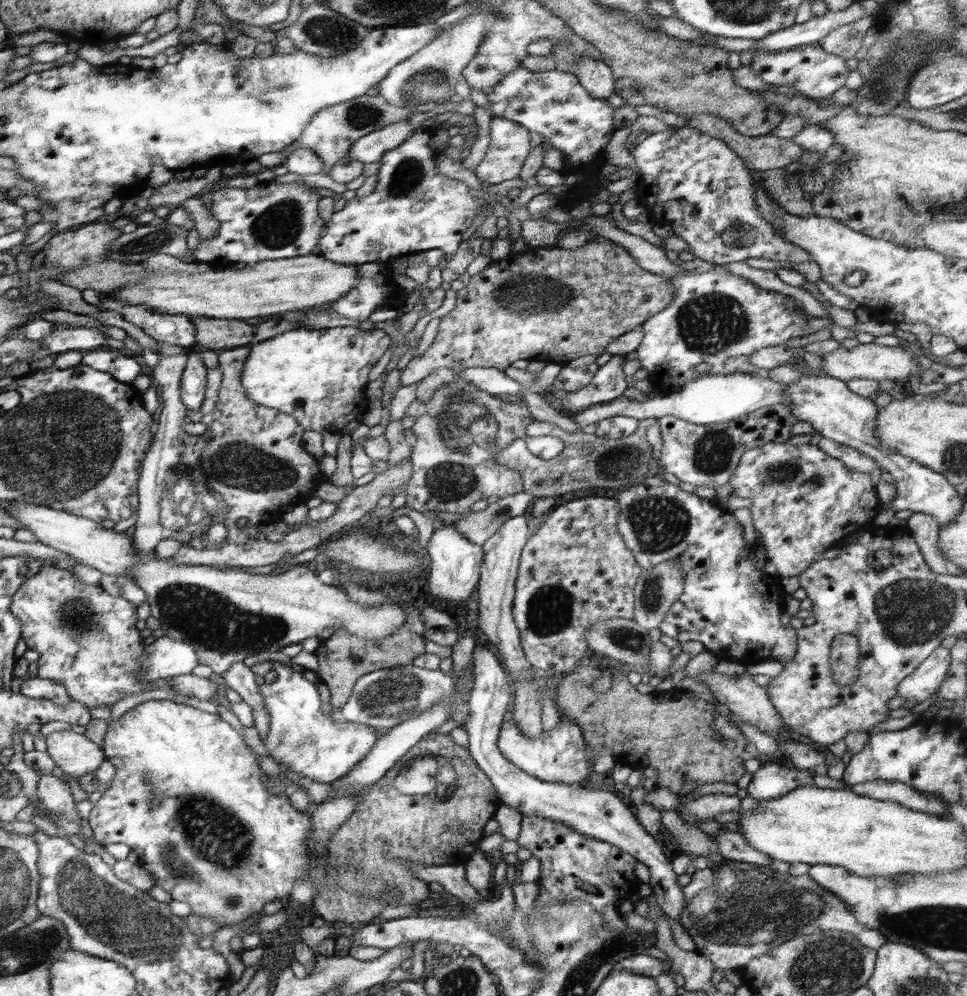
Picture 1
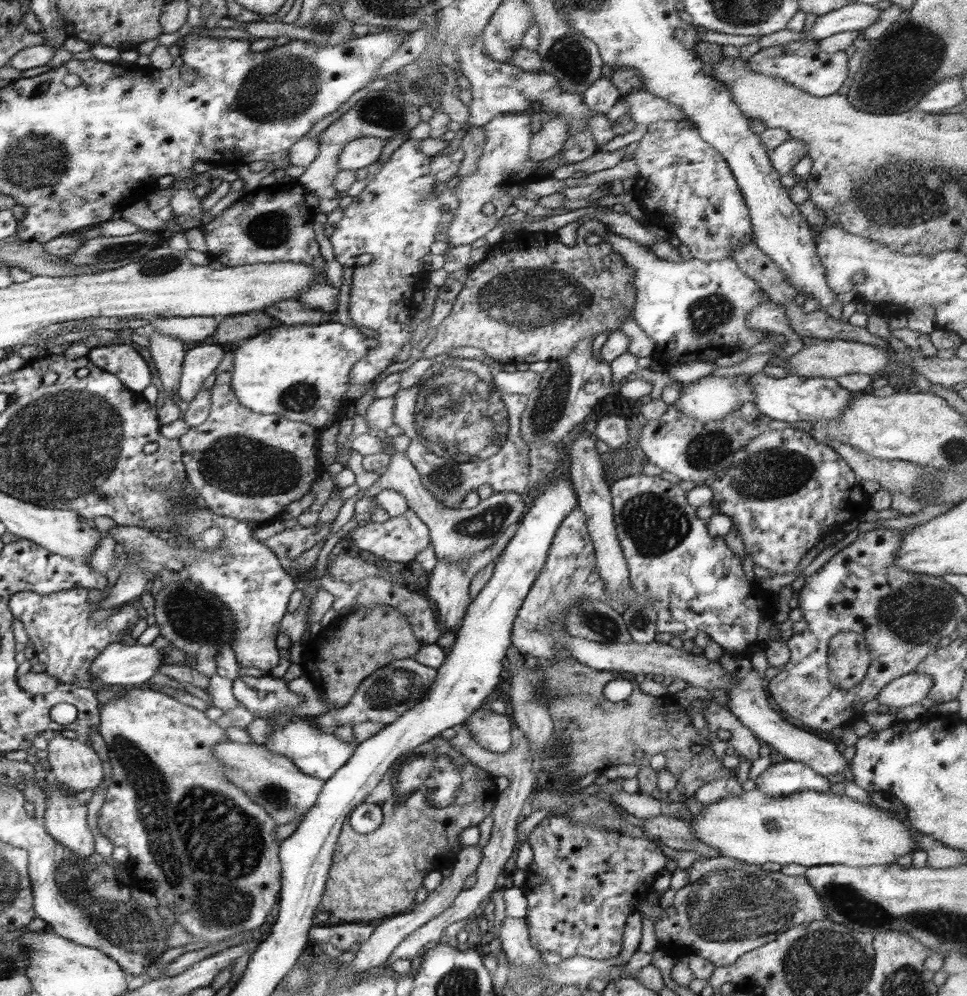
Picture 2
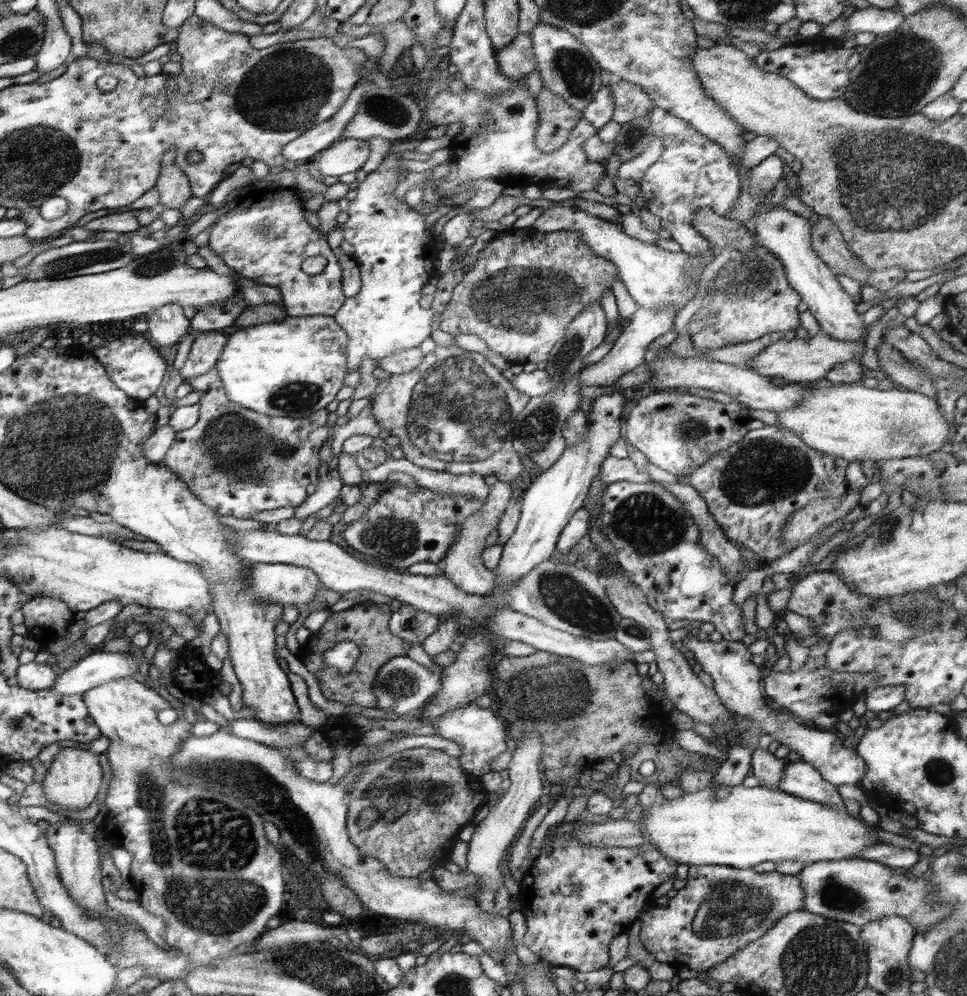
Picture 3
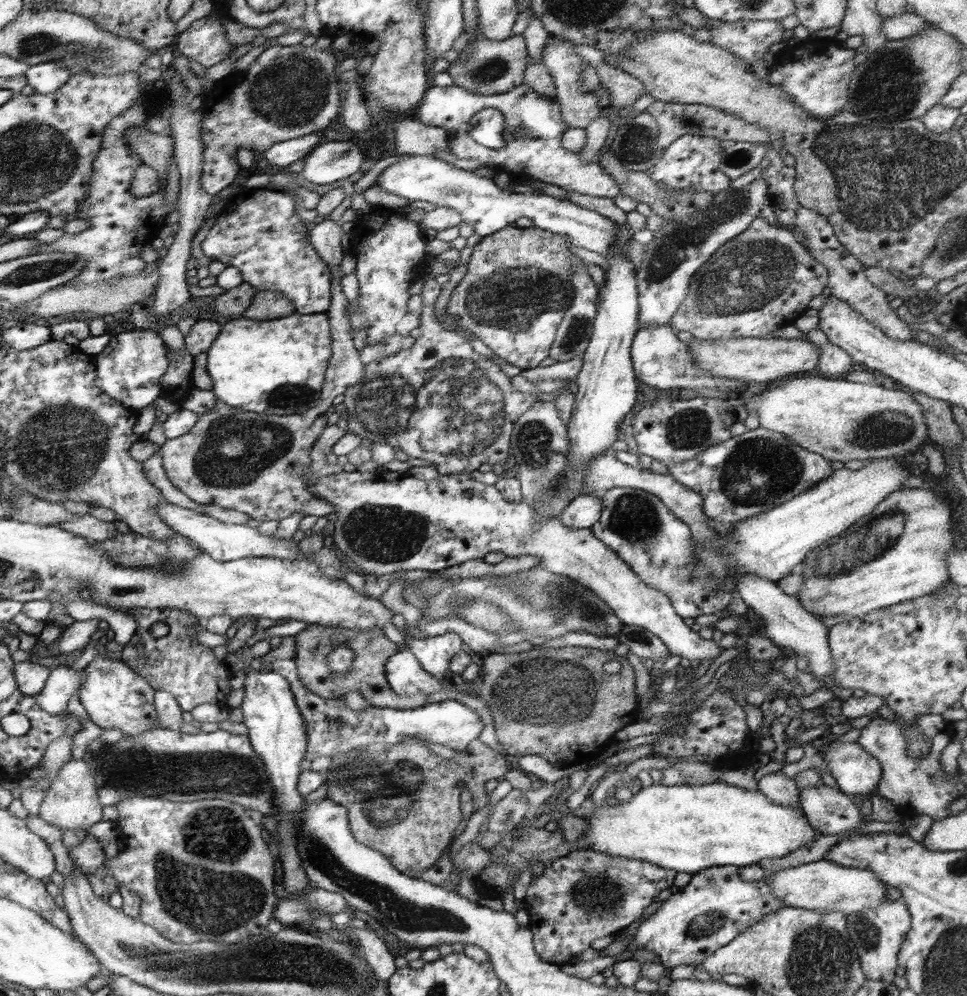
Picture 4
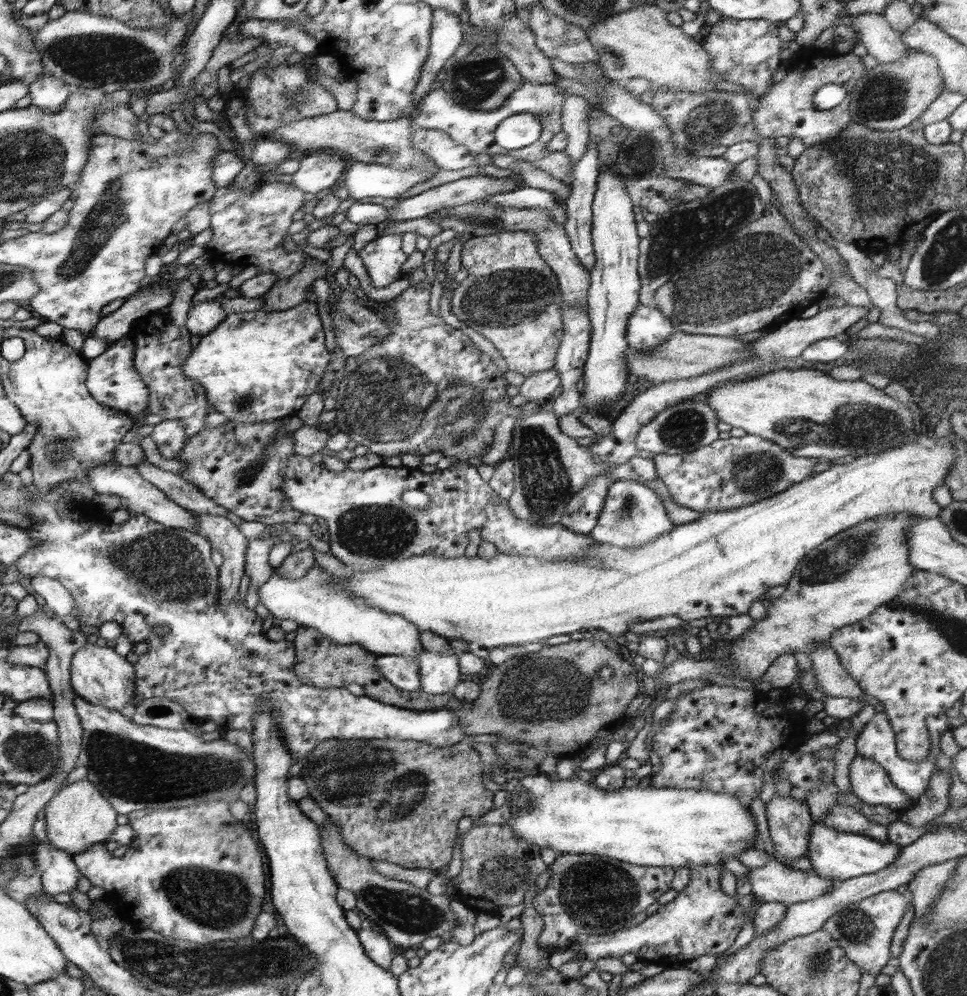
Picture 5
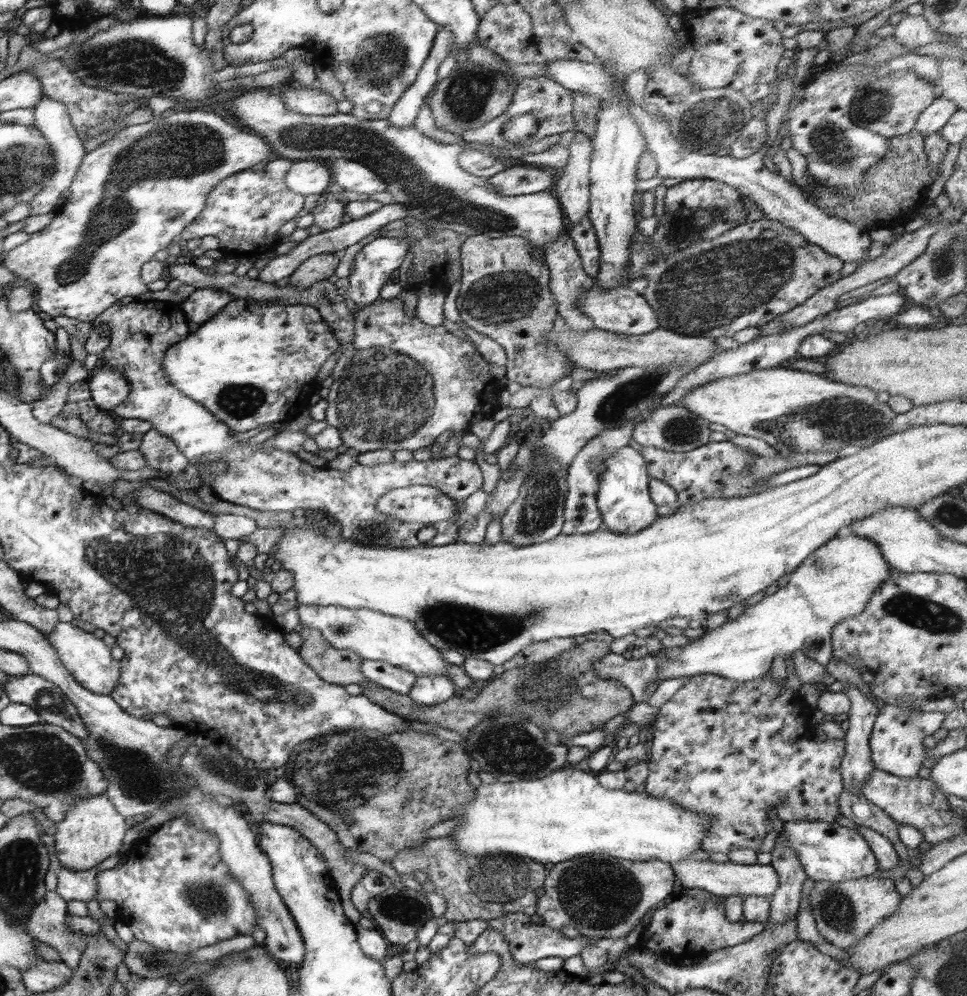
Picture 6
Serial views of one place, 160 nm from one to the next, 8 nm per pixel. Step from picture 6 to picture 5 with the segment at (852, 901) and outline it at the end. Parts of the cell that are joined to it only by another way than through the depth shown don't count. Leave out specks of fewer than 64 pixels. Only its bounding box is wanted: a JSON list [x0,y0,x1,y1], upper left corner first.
[822,890,909,975]

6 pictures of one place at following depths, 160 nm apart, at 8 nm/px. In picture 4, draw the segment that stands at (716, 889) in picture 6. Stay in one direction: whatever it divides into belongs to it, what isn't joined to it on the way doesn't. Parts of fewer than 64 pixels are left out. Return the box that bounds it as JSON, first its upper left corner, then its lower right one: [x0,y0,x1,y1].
[764,859,888,917]

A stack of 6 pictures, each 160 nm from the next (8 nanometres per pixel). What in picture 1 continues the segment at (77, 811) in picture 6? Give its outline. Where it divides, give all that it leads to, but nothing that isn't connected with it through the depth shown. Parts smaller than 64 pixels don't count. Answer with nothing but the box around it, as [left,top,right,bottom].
[45,730,107,779]

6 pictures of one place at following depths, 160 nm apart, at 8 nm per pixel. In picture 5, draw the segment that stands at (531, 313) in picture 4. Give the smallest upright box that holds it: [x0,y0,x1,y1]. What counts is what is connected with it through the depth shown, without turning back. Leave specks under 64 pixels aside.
[451,230,563,378]

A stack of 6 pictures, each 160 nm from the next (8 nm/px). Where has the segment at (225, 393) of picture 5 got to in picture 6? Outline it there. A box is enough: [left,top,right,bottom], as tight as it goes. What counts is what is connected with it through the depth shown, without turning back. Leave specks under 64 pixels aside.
[164,298,339,432]

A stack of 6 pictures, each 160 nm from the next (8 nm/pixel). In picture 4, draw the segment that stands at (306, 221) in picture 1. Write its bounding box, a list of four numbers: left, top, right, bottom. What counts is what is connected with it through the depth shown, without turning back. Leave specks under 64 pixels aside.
[202,188,332,314]

